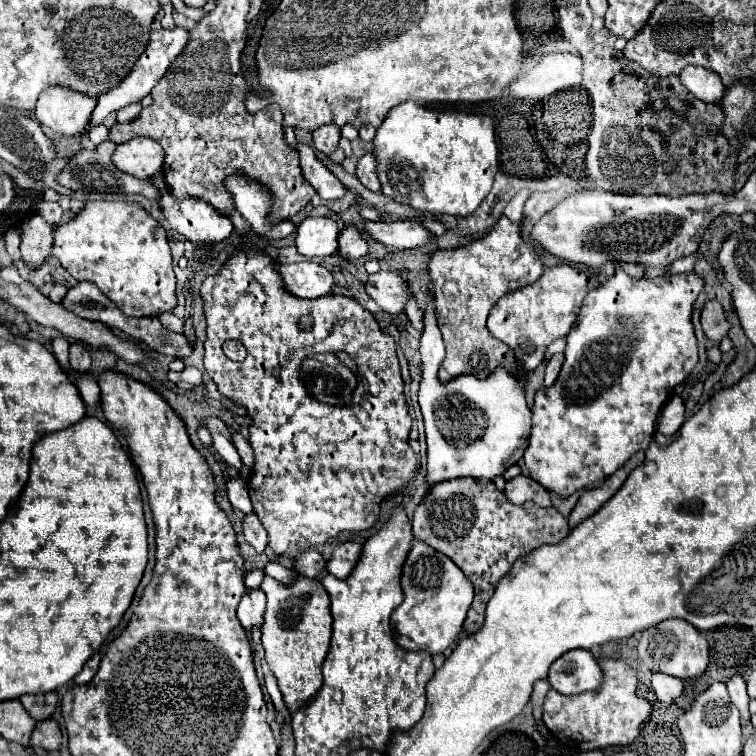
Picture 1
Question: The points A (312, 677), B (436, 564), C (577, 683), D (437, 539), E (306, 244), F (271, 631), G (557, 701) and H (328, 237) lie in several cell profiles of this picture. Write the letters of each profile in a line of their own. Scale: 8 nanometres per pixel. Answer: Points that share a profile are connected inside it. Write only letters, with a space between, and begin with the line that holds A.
A F
B
C
D
E H
G

